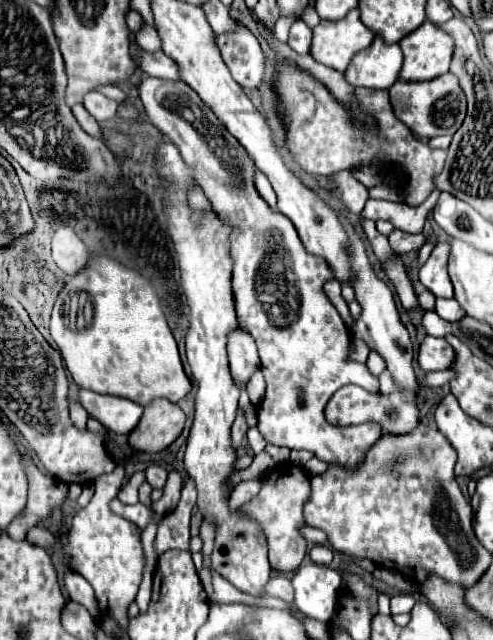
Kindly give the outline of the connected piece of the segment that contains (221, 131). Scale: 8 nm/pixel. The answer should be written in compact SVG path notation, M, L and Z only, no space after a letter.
M146 77L138 85L138 95L146 109L148 119L172 141L182 153L182 159L196 169L198 181L204 193L210 197L210 203L220 215L226 215L238 229L232 235L232 259L234 259L234 301L236 315L240 327L250 333L256 341L260 353L260 371L266 377L266 395L258 405L258 431L264 435L268 445L288 447L288 449L308 449L318 459L326 463L342 463L342 465L358 465L366 449L380 439L382 427L376 423L356 425L356 429L334 427L326 423L324 407L330 397L344 385L360 385L370 393L380 393L378 377L374 377L366 365L348 361L348 345L350 345L350 329L340 319L338 311L330 303L324 293L324 283L334 279L330 265L326 259L318 259L316 255L308 255L296 227L282 213L272 211L266 201L254 189L254 163L246 155L244 147L226 131L226 127L216 119L216 115L202 103L198 93L190 89L182 81L164 81L156 77Z

